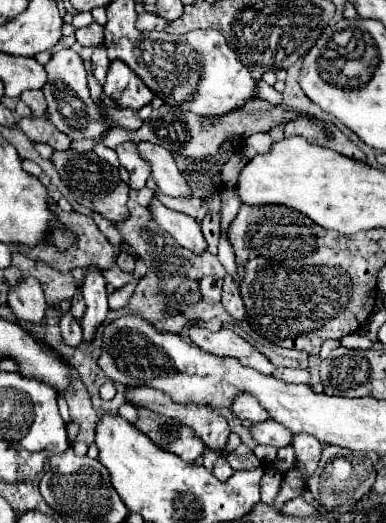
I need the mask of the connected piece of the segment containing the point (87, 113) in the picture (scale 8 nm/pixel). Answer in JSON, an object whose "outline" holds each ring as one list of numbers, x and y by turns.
{"outline":[[72,48,60,50,46,64,46,72,48,72,48,82,46,82,42,92,44,92,46,102,48,102,48,120,60,132,64,132,70,140,82,140,82,138,100,140,100,138,104,138,108,132,108,126,100,114,98,106,90,98,88,84,86,84,88,74,84,70,82,58]]}

